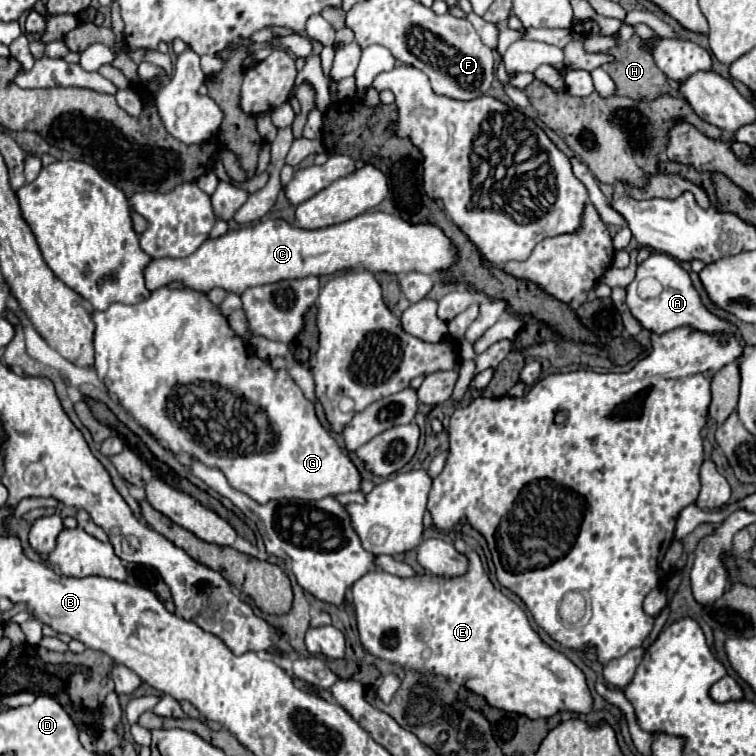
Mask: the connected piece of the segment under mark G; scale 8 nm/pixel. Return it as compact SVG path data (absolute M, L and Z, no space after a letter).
M157 288L151 292L149 298L141 300L139 304L113 304L105 312L93 312L93 322L95 322L95 372L99 380L107 386L109 394L117 396L119 404L157 440L165 442L165 446L175 452L175 454L185 454L189 458L195 458L211 468L217 468L225 474L227 482L231 488L247 494L253 498L257 504L267 504L269 500L279 500L279 498L301 498L301 500L321 500L325 496L335 496L335 494L345 494L345 492L359 492L361 490L361 472L353 464L353 460L347 456L347 452L337 444L337 440L323 428L315 414L315 406L311 400L305 398L303 390L297 386L297 382L291 378L287 368L275 370L267 360L261 360L251 346L239 338L229 322L227 316L221 312L217 304L213 304L207 294L193 290L193 288Z

